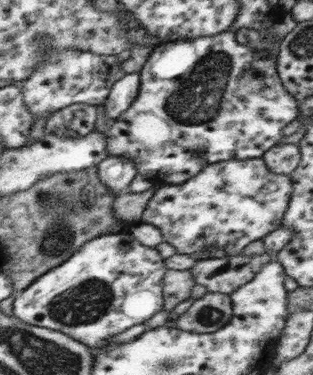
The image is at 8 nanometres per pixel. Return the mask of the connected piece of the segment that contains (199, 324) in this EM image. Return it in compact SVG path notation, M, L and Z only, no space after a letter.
M206 292L193 299L192 305L176 321L182 331L214 333L228 326L233 319L232 295Z

